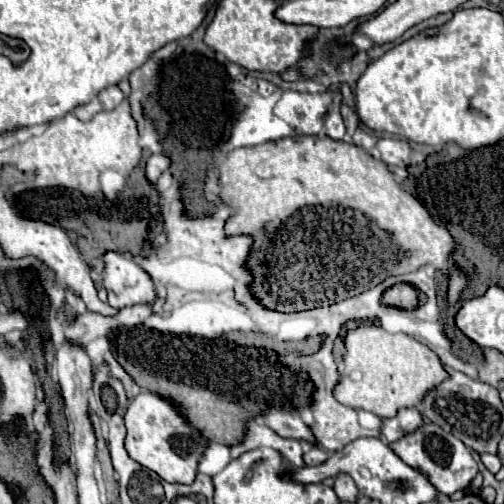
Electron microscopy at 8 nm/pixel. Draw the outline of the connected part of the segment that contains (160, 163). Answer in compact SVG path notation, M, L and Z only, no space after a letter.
M158 154L158 156L152 156L148 162L146 162L146 180L156 188L156 182L158 182L158 178L160 178L160 174L162 172L166 172L168 170L168 158L164 158L162 154Z

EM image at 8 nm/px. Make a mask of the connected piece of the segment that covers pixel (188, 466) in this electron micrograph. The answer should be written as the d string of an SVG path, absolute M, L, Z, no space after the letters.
M142 390L130 404L124 414L126 440L124 448L132 460L140 466L156 472L162 480L172 484L192 484L196 478L198 458L206 448L206 440L194 430L178 412L174 404L160 398L154 392Z

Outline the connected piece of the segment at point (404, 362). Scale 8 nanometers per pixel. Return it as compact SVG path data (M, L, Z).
M360 324L344 338L344 372L334 386L334 398L350 408L368 410L380 418L394 416L400 408L418 406L426 390L448 378L440 358L408 334L390 334L378 324Z

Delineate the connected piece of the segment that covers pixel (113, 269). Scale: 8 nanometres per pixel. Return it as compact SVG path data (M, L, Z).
M108 250L102 254L104 278L102 284L108 292L108 304L112 308L124 308L132 304L152 302L156 296L152 278L124 254Z

